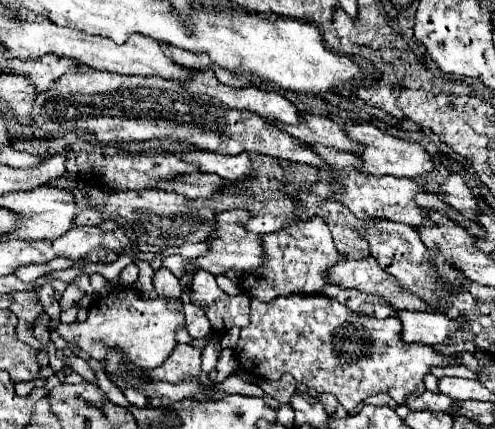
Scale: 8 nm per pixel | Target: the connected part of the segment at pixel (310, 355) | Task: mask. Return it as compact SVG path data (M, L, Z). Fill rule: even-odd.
M289 295L269 303L251 299L251 323L241 329L235 351L249 375L279 381L283 373L291 373L297 383L317 393L335 395L351 411L375 393L387 393L397 403L403 403L409 395L421 395L425 391L423 377L429 373L429 367L449 365L429 345L403 343L399 329L401 321L395 317L375 319L355 315L323 295Z

